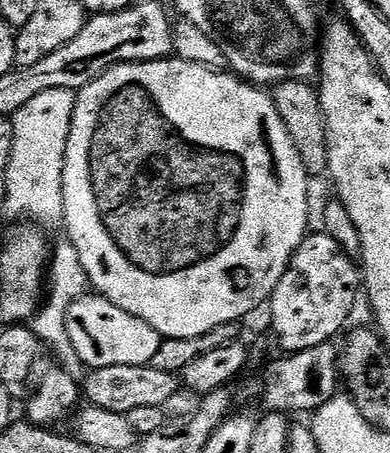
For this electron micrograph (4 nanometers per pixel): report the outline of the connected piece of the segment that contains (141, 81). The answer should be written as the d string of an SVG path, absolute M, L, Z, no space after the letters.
M167 57L148 61L147 63L121 63L115 67L109 67L100 77L96 77L88 85L84 85L78 92L74 101L74 112L72 113L72 125L68 133L68 149L64 157L64 181L62 182L62 214L64 224L66 223L65 238L76 249L80 257L80 265L84 265L84 273L88 280L89 286L99 295L103 295L112 305L120 305L124 313L132 313L132 317L140 317L156 333L160 333L163 339L183 339L184 337L200 337L212 329L216 329L225 323L238 323L242 321L249 311L254 311L258 306L265 304L270 298L270 294L276 289L280 277L288 269L290 259L294 256L294 250L302 243L308 234L306 226L310 223L310 183L306 173L306 167L300 161L300 153L296 145L292 145L292 137L288 137L288 129L284 129L284 121L280 121L280 113L276 113L276 105L265 90L243 81L230 73L223 73L218 69L201 67L195 63L189 63L177 57Z

